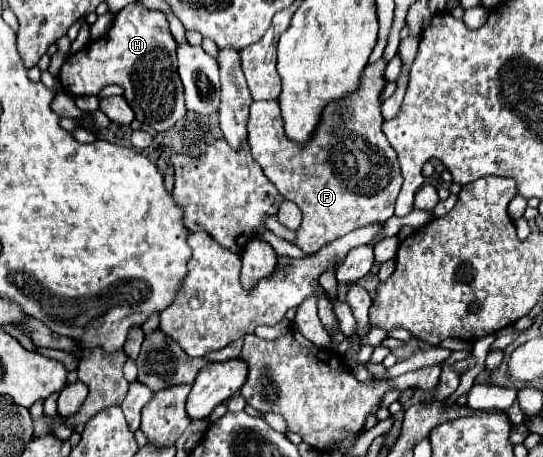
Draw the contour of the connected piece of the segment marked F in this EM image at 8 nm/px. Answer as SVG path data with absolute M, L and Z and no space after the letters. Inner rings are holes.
M385 58L365 66L361 88L357 88L353 96L345 96L345 100L325 106L317 132L309 144L293 144L293 140L285 136L277 100L253 102L251 106L247 126L251 154L279 194L301 208L303 222L301 228L295 230L295 246L305 254L317 252L321 246L359 226L385 222L393 216L403 178L397 154L381 130L385 120L379 96L387 84L385 68Z

